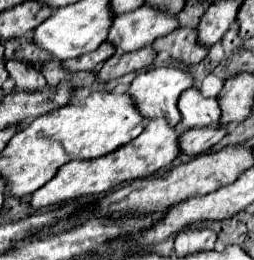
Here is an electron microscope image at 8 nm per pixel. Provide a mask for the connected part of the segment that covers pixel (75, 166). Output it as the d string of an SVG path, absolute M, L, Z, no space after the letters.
M164 119L148 121L142 135L138 135L136 139L126 143L126 147L118 147L118 151L112 151L110 155L98 157L90 163L82 163L82 161L66 163L66 167L62 167L62 171L58 171L58 175L54 175L54 179L50 179L50 183L46 183L46 187L42 187L42 191L36 191L30 197L30 205L32 205L32 209L42 209L42 207L60 205L60 203L78 199L82 195L108 193L122 183L152 177L154 173L158 173L160 169L170 165L178 155L180 155L178 133L172 127L168 127L168 123Z

